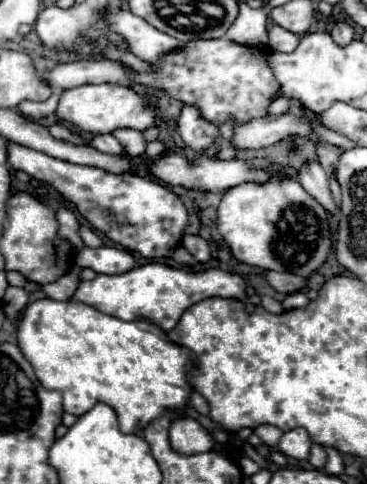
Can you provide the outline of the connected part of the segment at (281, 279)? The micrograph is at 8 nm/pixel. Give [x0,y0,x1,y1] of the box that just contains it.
[265,271,307,293]

